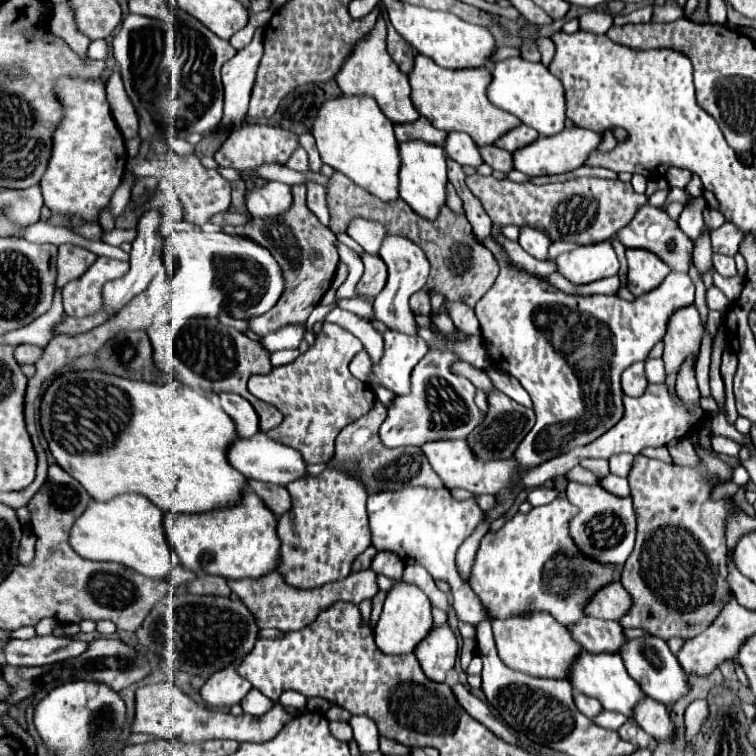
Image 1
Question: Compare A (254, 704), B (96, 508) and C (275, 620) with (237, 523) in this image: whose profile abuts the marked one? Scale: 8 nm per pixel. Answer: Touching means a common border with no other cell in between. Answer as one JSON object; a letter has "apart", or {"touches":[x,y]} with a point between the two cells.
{"A":"apart","B":{"touches":[168,540]},"C":{"touches":[252,578]}}

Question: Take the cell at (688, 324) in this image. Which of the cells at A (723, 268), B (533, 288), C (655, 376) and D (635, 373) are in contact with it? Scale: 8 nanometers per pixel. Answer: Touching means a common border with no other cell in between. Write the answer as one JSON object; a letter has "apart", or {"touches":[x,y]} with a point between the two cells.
{"A":"apart","B":{"touches":[671,316]},"C":{"touches":[664,366]},"D":"apart"}

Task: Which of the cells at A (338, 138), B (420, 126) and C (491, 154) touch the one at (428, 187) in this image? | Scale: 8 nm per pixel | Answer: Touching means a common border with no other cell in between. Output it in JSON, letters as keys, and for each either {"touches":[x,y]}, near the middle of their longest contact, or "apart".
{"A":{"touches":[399,170]},"B":{"touches":[422,141]},"C":"apart"}

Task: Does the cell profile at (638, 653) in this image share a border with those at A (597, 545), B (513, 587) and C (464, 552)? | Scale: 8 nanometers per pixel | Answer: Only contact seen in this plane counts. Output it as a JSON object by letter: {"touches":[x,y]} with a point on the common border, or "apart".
{"A":"apart","B":"apart","C":"apart"}

